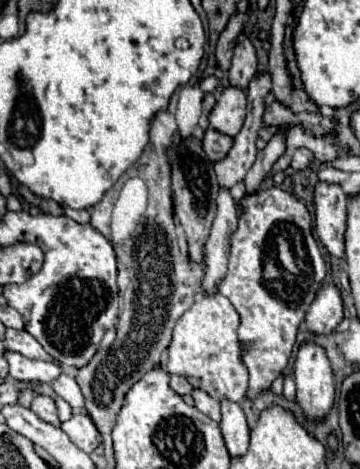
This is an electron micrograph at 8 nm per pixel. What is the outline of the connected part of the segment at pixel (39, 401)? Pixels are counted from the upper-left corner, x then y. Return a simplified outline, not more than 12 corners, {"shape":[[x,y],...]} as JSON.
{"shape":[[38,394],[32,410],[44,422],[60,426],[52,398]]}

